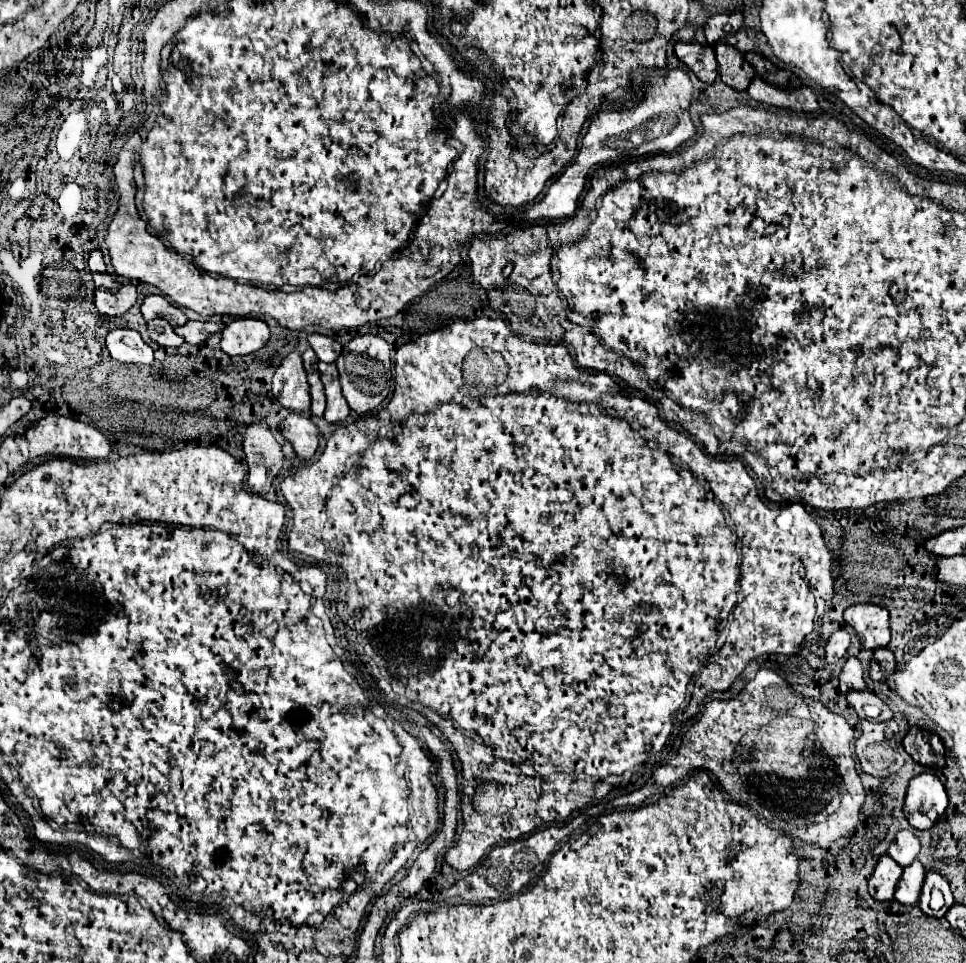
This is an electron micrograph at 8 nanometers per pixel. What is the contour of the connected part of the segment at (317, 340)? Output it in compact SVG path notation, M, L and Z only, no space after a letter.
M312 334L312 336L308 338L308 342L310 342L312 350L316 352L316 356L318 356L322 362L336 362L336 358L340 356L342 346L340 346L336 340L332 340L332 338L324 336L324 334Z

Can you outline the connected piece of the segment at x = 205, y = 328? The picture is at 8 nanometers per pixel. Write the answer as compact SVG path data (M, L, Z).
M188 320L184 326L176 328L176 334L180 334L188 344L202 344L204 340L208 340L208 336L212 336L218 330L220 330L220 326L216 322Z

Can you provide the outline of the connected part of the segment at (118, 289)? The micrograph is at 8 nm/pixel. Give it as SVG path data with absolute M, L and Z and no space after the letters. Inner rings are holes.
M100 250L90 252L88 260L90 272L94 276L96 292L94 292L94 304L100 314L104 316L122 316L126 314L138 298L138 290L134 284L120 284L106 272L106 264Z

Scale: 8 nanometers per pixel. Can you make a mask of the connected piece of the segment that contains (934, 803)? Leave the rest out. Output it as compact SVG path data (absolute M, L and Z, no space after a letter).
M932 772L918 774L910 780L904 812L912 828L916 830L932 828L934 822L926 816L928 810L936 810L938 814L944 814L946 808L948 808L946 788Z

